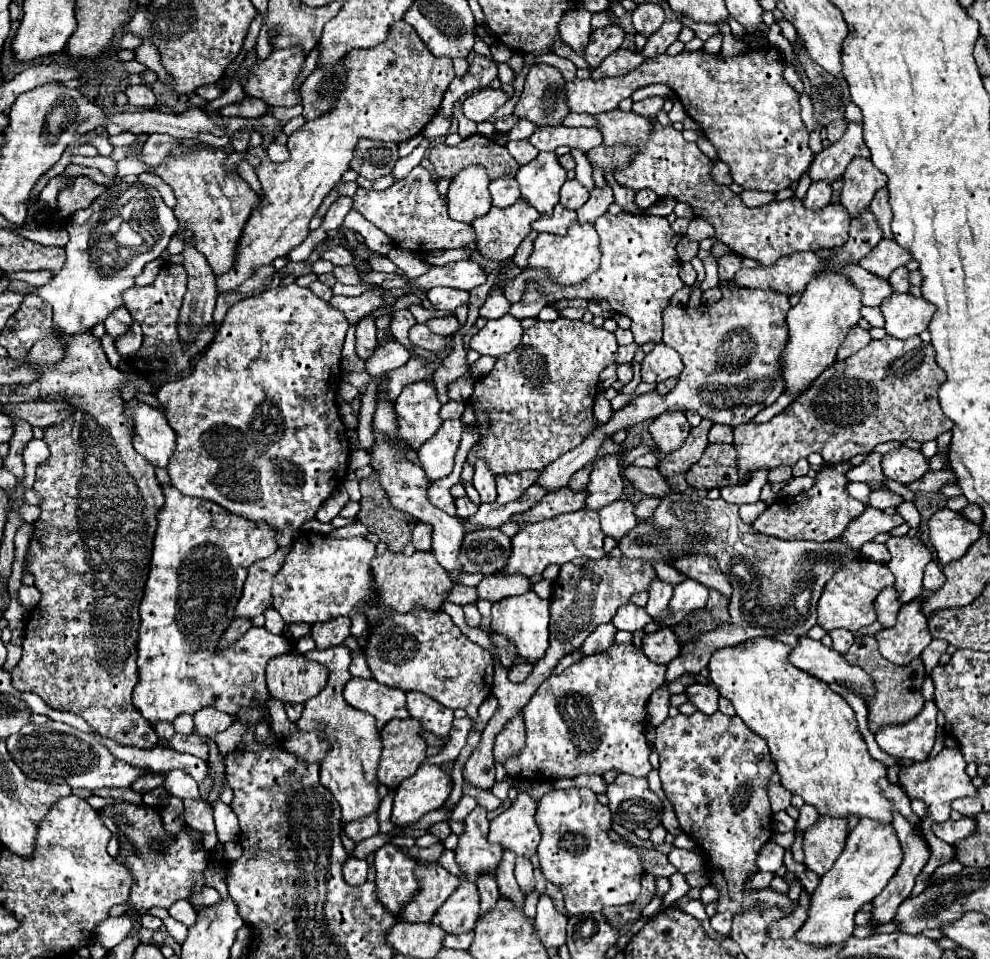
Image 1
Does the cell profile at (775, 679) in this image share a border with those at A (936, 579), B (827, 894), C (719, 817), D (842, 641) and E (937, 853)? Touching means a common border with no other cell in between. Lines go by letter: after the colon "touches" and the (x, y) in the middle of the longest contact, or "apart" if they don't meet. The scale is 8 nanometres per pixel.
A: apart
B: touches (876, 821)
C: touches (759, 736)
D: apart
E: touches (904, 791)

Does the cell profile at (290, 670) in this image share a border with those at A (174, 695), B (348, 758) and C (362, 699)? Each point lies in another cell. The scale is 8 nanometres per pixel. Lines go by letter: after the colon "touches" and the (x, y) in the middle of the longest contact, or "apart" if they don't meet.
A: touches (265, 670)
B: touches (327, 675)
C: apart

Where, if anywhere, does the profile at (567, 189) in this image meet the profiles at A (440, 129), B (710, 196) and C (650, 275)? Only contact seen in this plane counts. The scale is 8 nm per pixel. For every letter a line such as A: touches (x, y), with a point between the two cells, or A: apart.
A: apart
B: apart
C: apart

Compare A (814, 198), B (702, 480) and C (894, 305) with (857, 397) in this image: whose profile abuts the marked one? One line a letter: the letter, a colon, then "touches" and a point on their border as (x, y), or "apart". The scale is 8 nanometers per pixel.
A: apart
B: touches (737, 462)
C: touches (902, 338)

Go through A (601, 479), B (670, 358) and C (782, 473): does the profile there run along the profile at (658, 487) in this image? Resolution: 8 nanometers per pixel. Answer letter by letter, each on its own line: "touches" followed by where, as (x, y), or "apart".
A: touches (620, 473)
B: apart
C: apart

